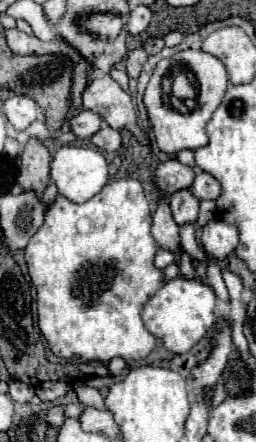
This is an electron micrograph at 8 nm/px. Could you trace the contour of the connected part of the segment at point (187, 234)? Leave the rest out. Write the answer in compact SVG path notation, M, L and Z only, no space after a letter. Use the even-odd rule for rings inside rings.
M193 224L180 226L179 236L182 249L185 252L188 252L193 259L198 260L199 262L205 262L208 260L205 252L202 251L200 246L198 246L195 236L195 227Z

